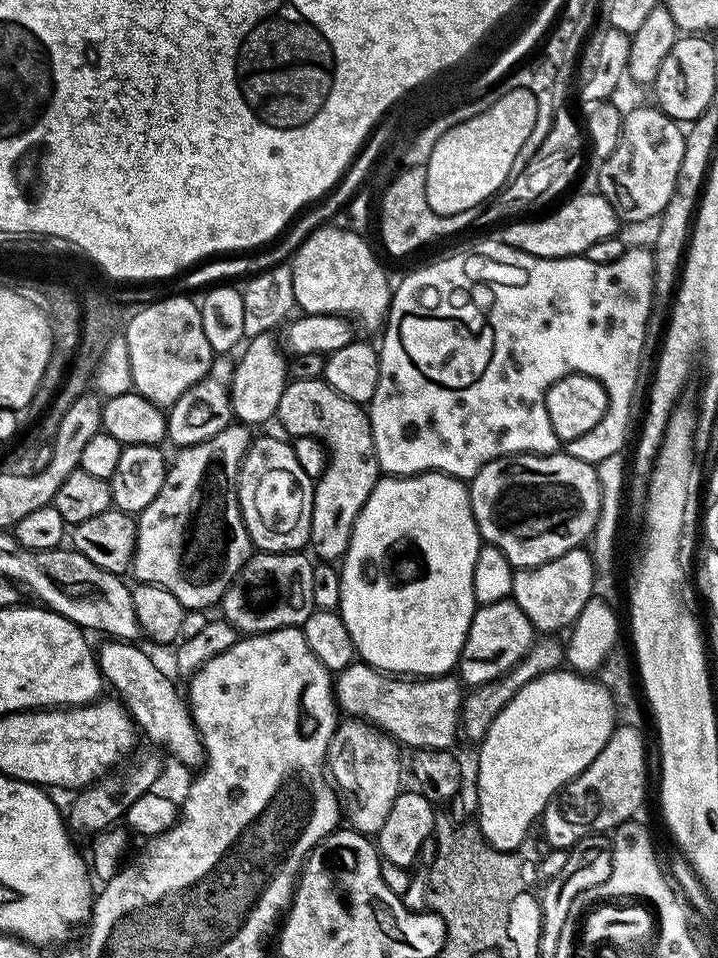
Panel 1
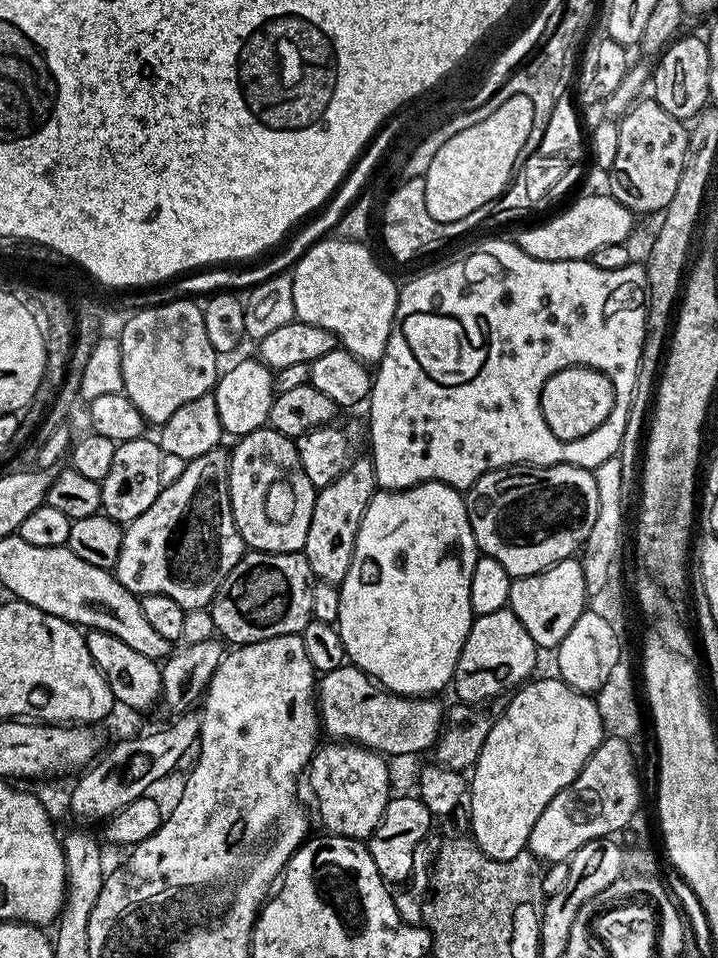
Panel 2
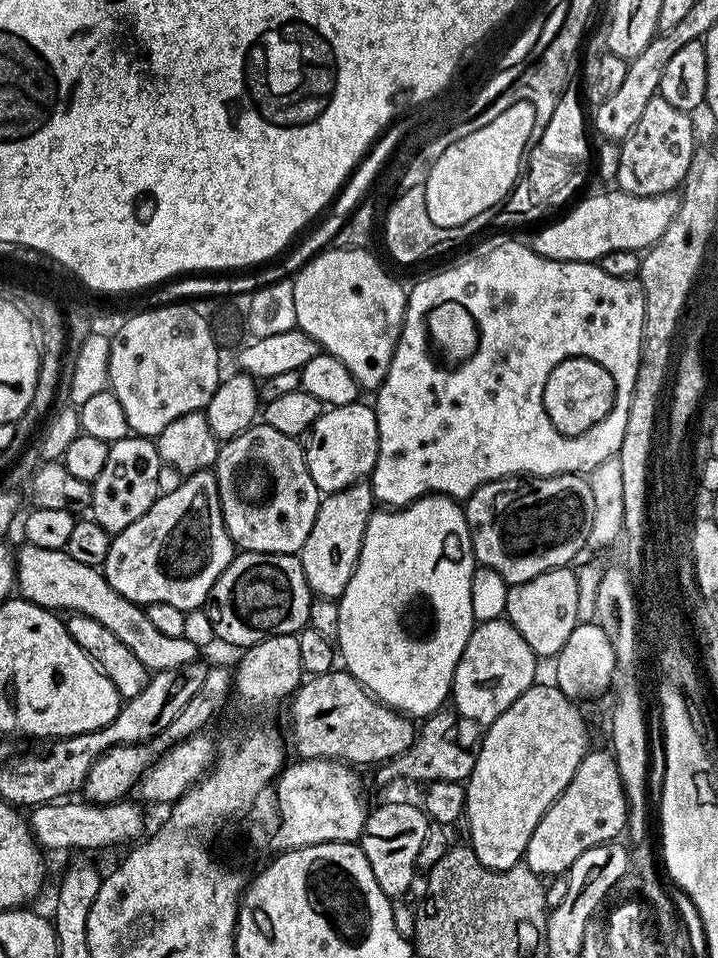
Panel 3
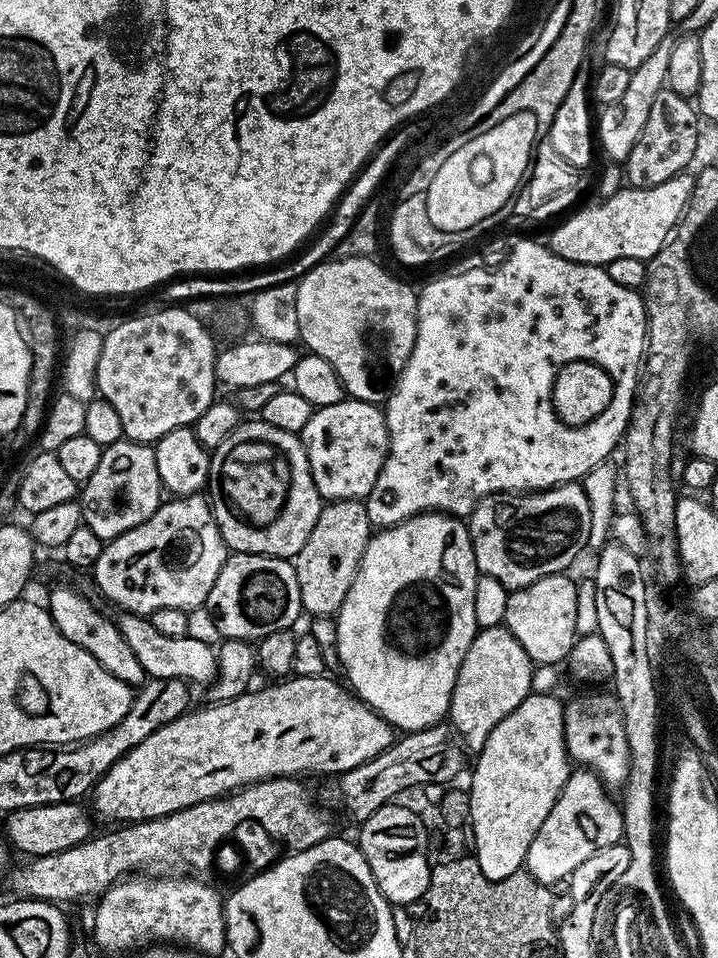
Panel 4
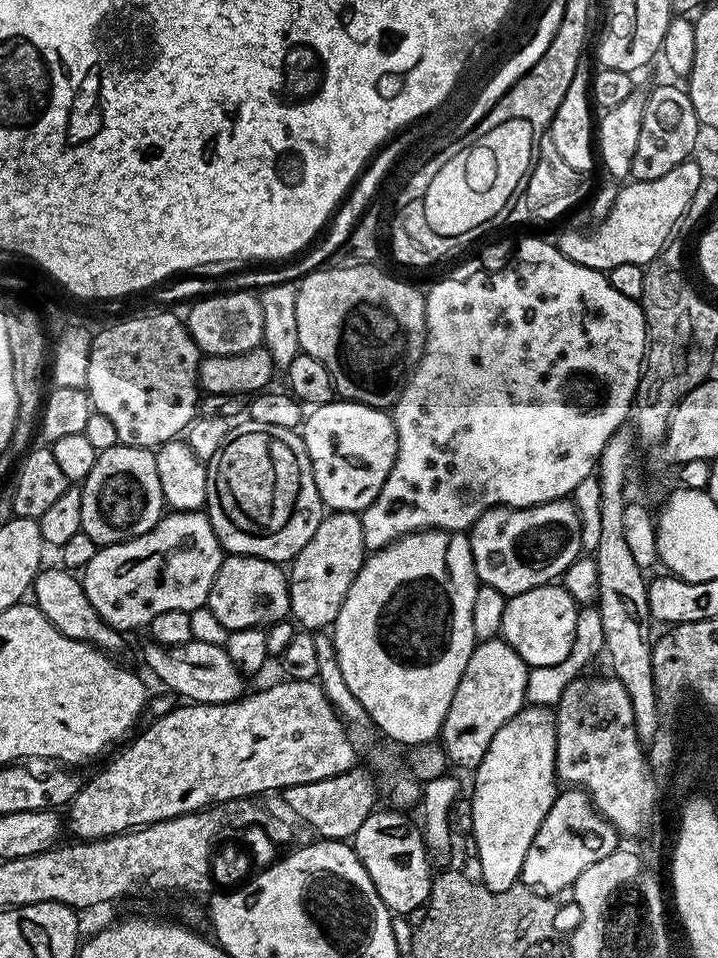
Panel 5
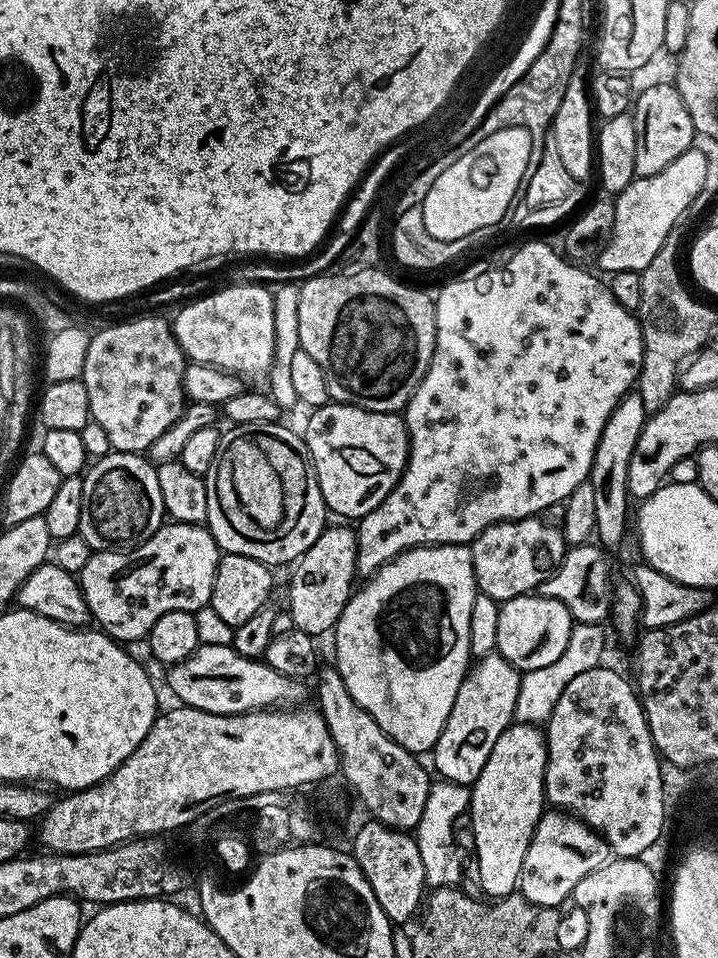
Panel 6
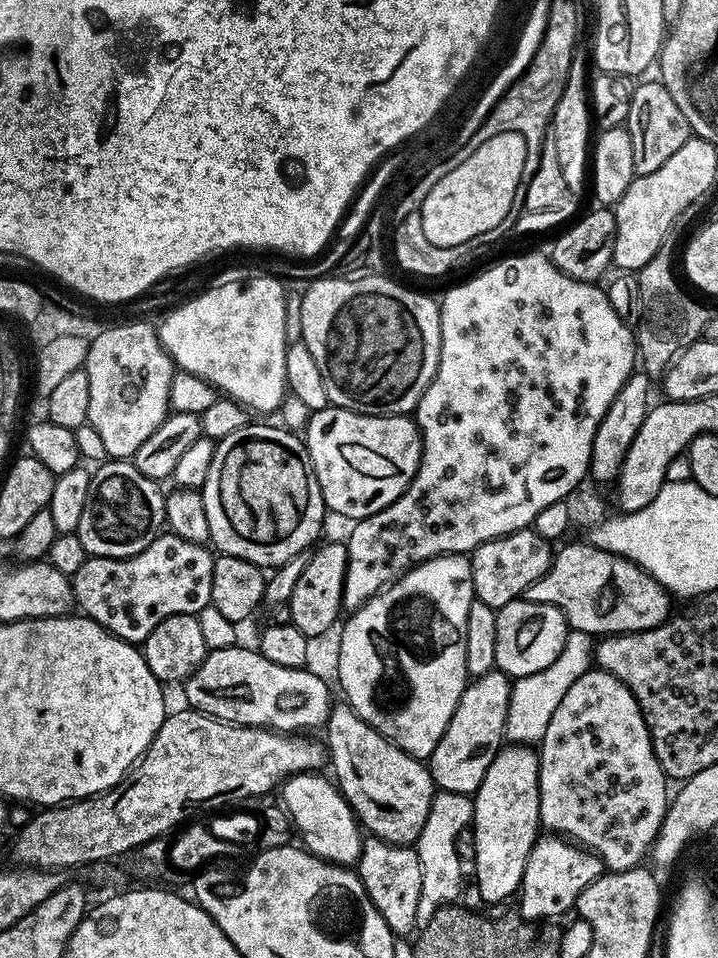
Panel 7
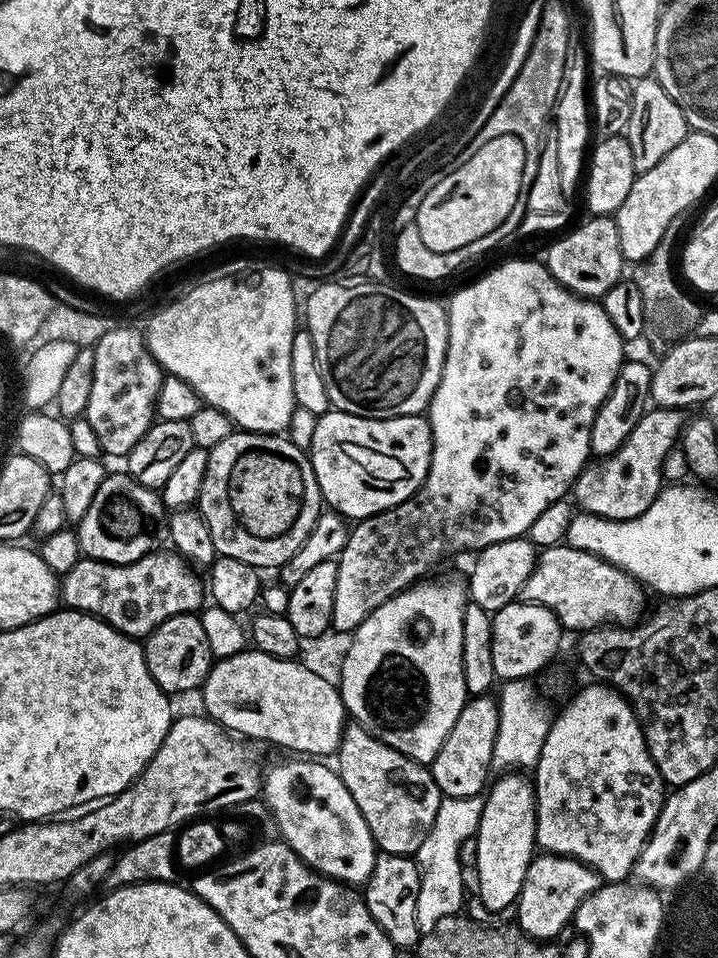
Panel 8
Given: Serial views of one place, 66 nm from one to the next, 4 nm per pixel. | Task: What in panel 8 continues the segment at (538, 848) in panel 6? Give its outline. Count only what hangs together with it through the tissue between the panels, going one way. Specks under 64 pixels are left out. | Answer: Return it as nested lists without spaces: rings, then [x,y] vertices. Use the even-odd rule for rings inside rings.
[[[551,854],[533,855],[530,866],[526,870],[526,878],[522,882],[522,890],[520,898],[514,905],[514,913],[516,912],[516,920],[519,931],[531,936],[533,940],[541,942],[552,942],[557,938],[556,935],[563,930],[564,927],[571,925],[576,918],[578,906],[582,906],[582,902],[590,894],[594,894],[601,885],[600,875],[595,868],[590,868],[580,860],[572,860],[569,856],[554,856]]]

